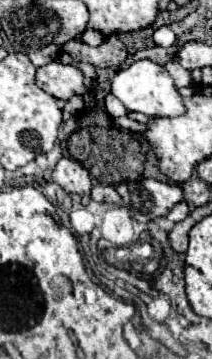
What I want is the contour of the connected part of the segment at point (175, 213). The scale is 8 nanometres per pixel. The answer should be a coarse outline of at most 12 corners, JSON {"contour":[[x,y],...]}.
{"contour":[[185,201],[169,211],[167,219],[179,223],[189,215],[191,207]]}

